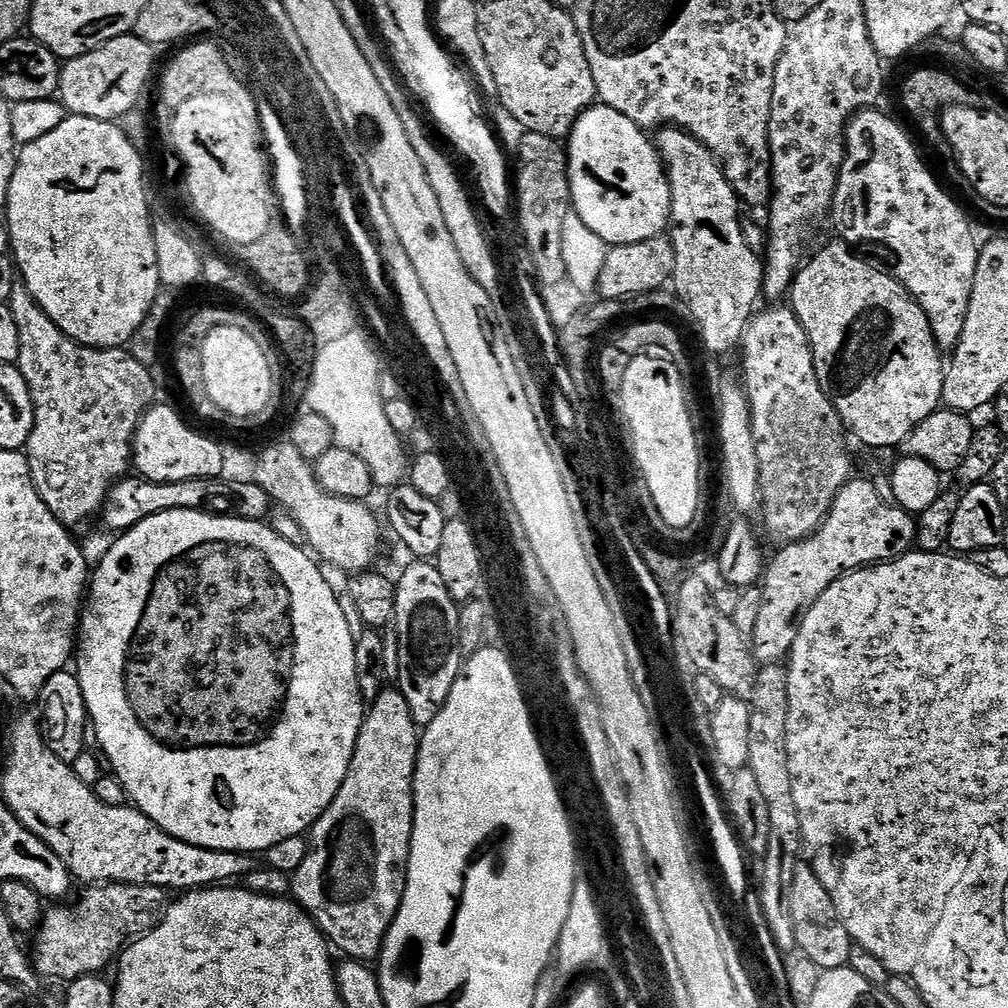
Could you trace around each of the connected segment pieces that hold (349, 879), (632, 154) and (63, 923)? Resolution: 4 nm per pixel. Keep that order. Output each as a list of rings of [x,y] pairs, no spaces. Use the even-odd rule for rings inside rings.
[[[385,687],[383,692],[376,695],[376,699],[371,701],[367,709],[364,721],[358,734],[358,742],[354,746],[354,758],[352,759],[352,769],[348,771],[348,777],[342,782],[334,802],[320,816],[319,820],[310,829],[310,839],[308,841],[308,853],[306,862],[298,866],[298,870],[292,876],[291,895],[297,904],[316,921],[320,931],[328,938],[328,943],[337,953],[345,952],[343,955],[349,960],[361,962],[372,962],[379,957],[384,948],[384,939],[402,906],[402,898],[406,890],[408,881],[408,859],[412,853],[412,827],[416,821],[416,797],[414,789],[416,787],[416,759],[420,757],[420,737],[421,729],[414,722],[410,714],[410,706],[406,706],[406,698],[395,687]]]
[[[597,103],[578,117],[566,137],[568,158],[569,194],[571,207],[598,238],[610,246],[617,244],[641,244],[655,236],[665,235],[672,218],[672,191],[668,185],[668,173],[655,143],[649,133],[640,128],[626,114]]]
[[[111,883],[92,886],[87,891],[77,904],[64,902],[45,911],[34,933],[36,945],[30,948],[37,976],[71,982],[103,973],[103,968],[111,960],[113,963],[127,945],[148,936],[160,925],[170,903],[169,893],[158,886]]]

